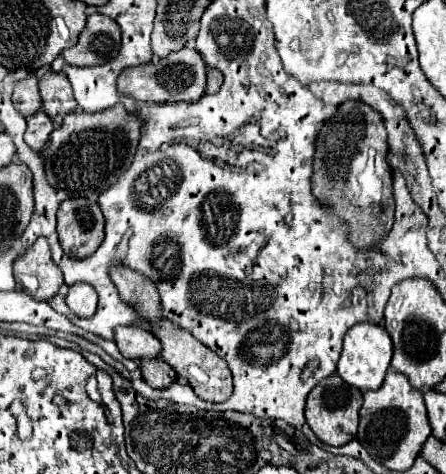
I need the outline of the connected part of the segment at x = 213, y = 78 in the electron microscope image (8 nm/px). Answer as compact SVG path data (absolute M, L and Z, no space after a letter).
M210 69L210 71L208 71L208 85L206 85L206 91L208 91L208 93L216 93L216 91L220 89L222 81L224 81L224 75L222 75L218 69Z

